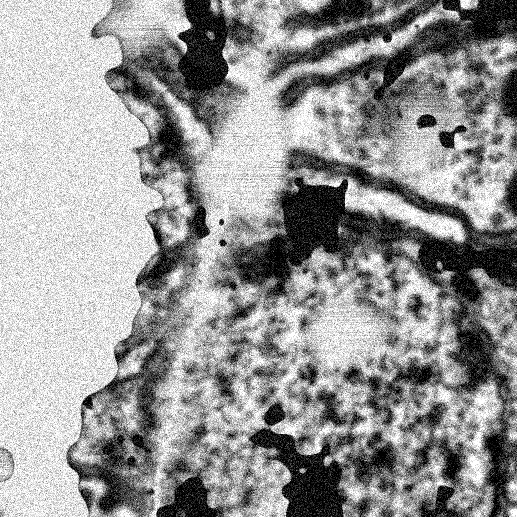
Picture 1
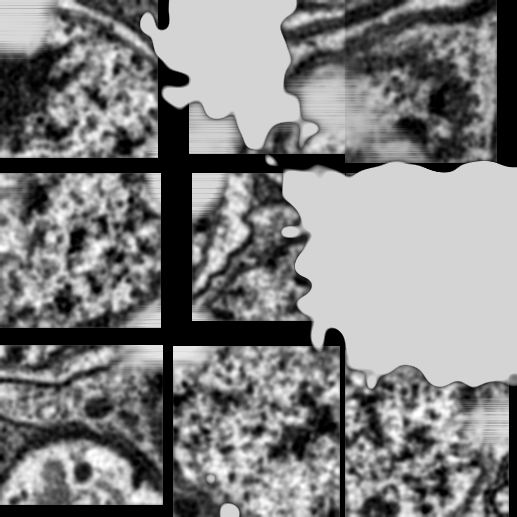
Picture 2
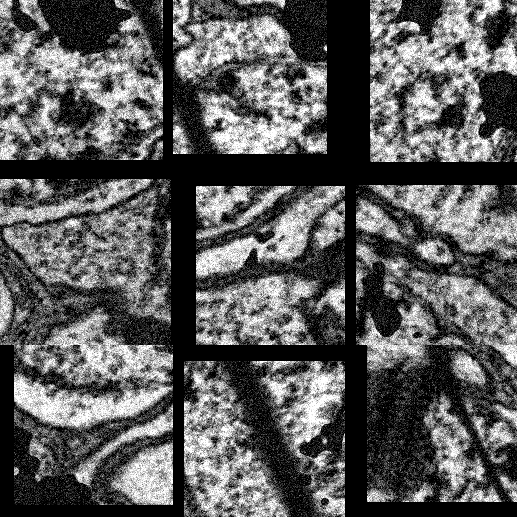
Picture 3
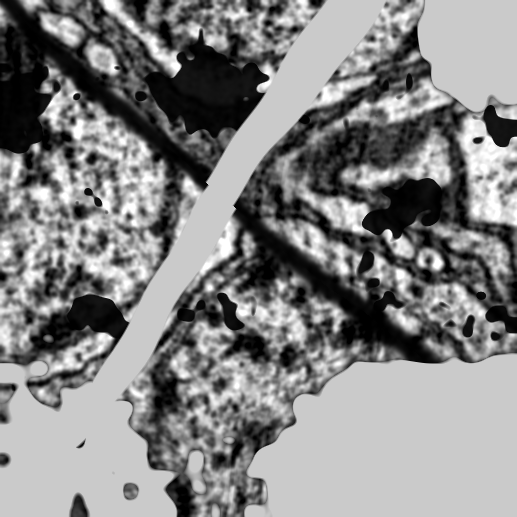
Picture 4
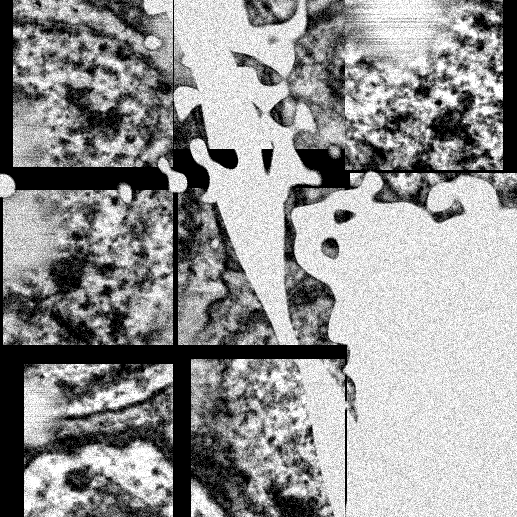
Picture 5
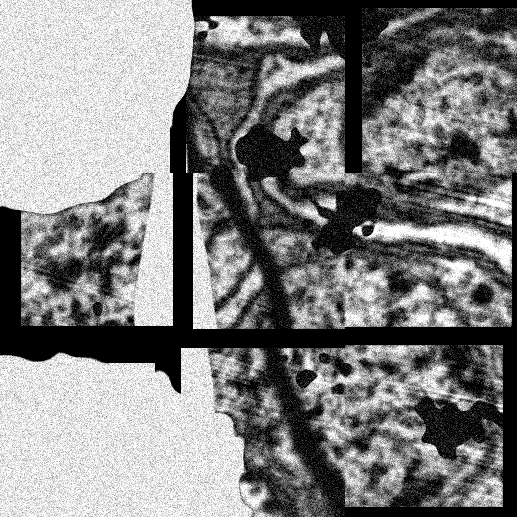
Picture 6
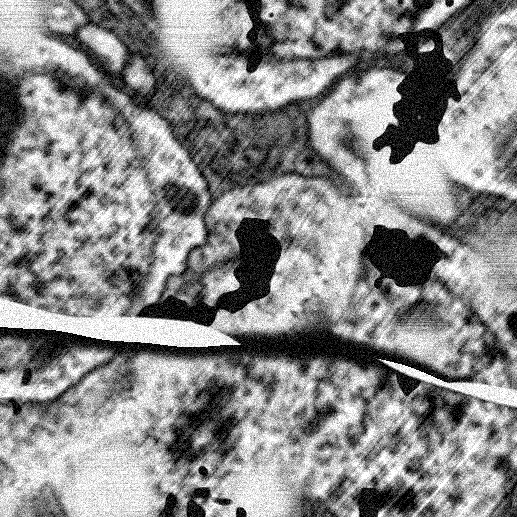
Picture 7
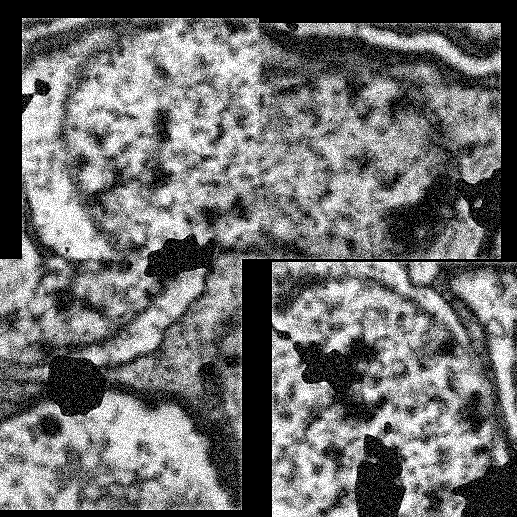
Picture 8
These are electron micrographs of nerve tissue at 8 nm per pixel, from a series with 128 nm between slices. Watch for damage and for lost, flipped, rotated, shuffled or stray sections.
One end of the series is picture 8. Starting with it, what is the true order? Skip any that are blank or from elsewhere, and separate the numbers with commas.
8, 5, 6, 2, 1, 3, 4, 7

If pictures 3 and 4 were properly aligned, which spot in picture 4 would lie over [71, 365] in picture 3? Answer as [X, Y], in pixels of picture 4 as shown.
[223, 25]

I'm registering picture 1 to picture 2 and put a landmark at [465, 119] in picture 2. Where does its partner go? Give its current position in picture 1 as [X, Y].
[488, 116]

